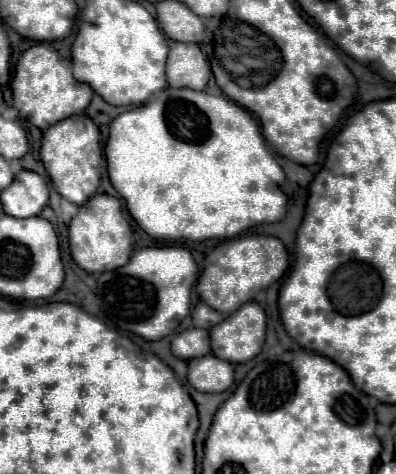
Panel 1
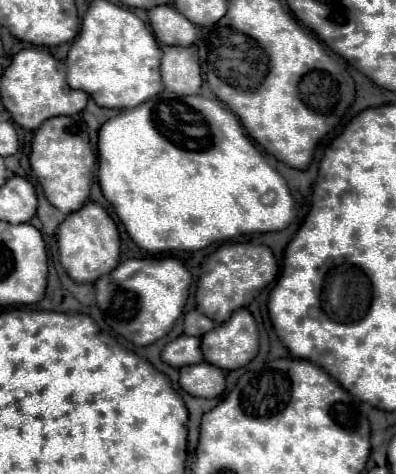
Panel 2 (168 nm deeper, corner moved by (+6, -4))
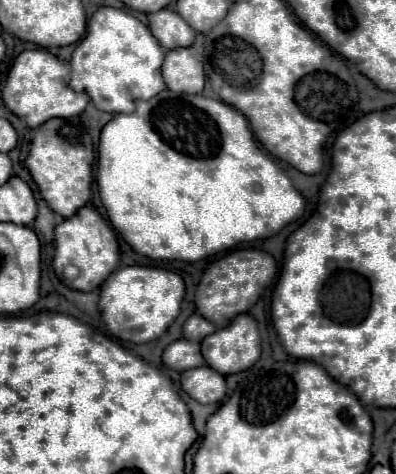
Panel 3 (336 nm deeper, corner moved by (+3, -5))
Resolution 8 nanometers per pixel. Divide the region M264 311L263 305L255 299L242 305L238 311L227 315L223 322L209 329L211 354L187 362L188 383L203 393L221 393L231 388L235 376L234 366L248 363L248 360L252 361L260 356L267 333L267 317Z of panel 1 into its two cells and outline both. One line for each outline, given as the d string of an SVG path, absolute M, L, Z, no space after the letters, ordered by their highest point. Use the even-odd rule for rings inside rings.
M255 299L242 305L238 311L227 315L223 322L209 329L211 353L234 366L259 358L267 333L267 317L264 311L263 305Z
M214 353L187 362L187 381L198 392L221 393L233 386L235 368L231 362L218 359Z

